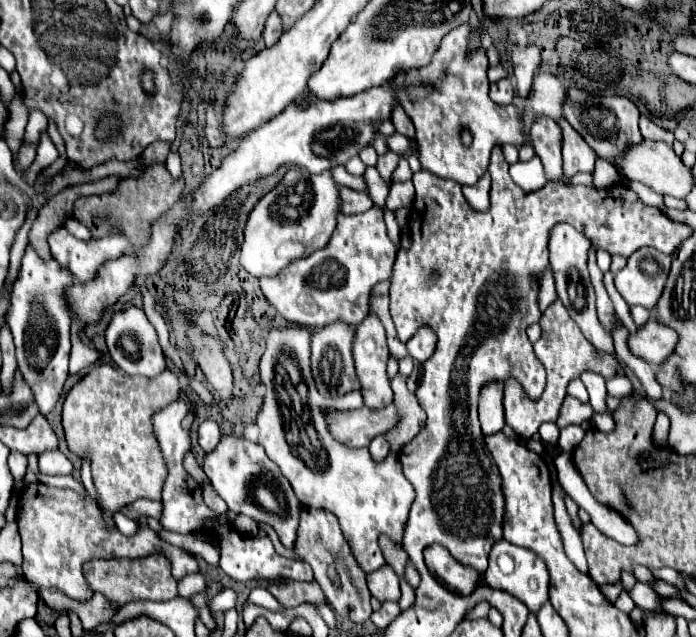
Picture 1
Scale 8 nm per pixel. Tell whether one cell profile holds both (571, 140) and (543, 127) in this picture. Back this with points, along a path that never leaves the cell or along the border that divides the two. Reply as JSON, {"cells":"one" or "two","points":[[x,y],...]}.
{"cells":"two","points":[[556,121],[558,123],[558,126],[561,128],[561,153],[563,154],[563,167],[566,179]]}

